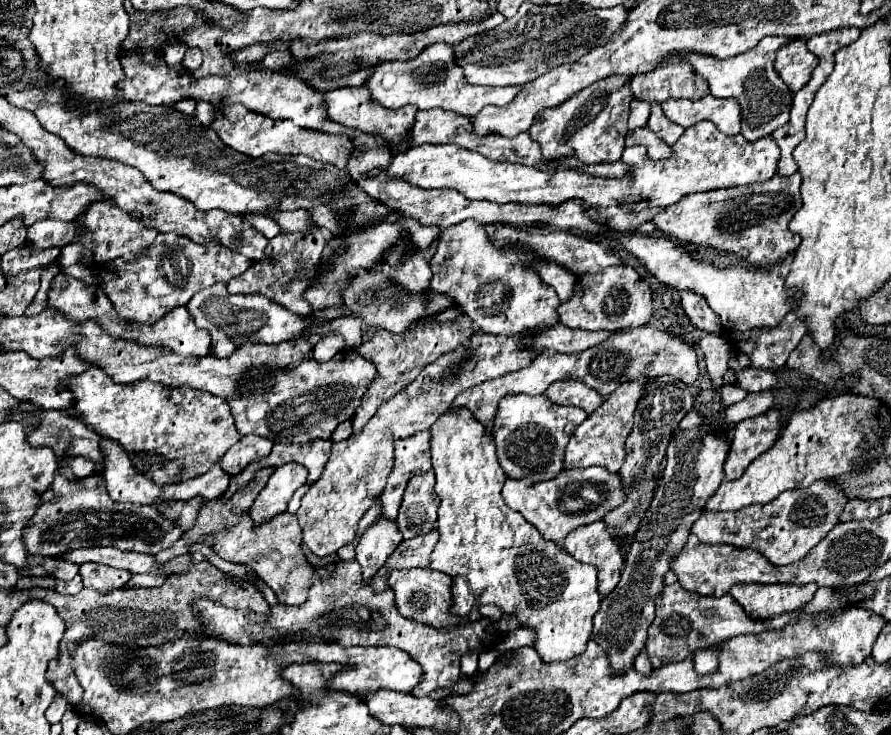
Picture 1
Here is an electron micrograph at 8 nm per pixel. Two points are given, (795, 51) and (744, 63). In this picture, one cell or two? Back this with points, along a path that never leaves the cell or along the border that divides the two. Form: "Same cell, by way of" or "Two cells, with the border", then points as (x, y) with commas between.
Two cells, with the border (793, 93), (778, 76), (774, 68), (774, 60), (776, 52), (794, 40)

